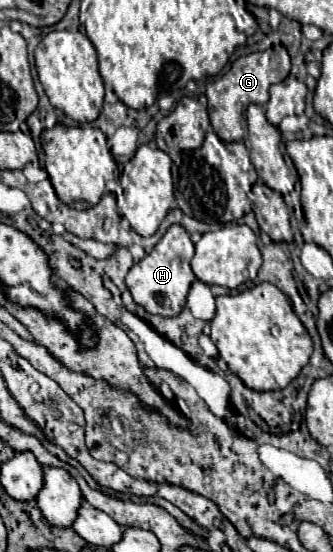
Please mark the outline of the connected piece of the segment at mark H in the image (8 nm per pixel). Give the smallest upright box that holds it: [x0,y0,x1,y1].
[125,225,195,317]

